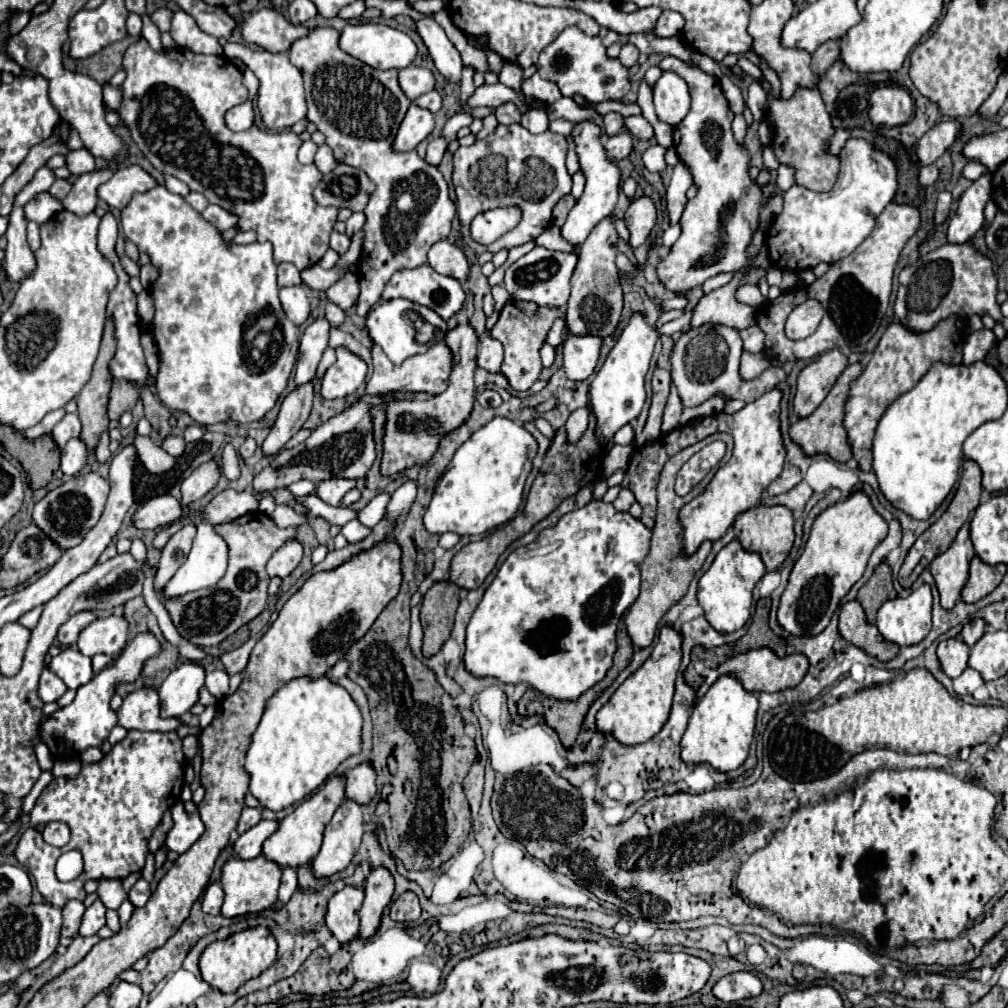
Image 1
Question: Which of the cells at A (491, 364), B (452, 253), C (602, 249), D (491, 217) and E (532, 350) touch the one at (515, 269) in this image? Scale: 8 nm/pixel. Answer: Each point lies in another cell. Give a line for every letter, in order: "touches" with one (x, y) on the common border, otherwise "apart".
A: apart
B: apart
C: touches (569, 281)
D: apart
E: touches (537, 304)

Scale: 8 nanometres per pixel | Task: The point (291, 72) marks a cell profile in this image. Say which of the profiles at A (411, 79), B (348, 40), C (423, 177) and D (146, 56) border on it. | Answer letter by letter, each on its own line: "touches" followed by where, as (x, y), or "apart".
A: apart
B: apart
C: touches (302, 81)
D: touches (278, 131)

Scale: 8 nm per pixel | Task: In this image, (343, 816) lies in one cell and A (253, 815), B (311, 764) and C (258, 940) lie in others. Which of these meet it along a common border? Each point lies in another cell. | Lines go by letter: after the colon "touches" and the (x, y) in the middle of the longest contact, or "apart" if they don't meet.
A: apart
B: apart
C: apart

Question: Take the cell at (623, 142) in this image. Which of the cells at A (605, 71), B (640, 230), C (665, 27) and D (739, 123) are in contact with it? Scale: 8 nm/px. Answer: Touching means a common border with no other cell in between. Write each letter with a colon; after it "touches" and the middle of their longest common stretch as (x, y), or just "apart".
A: apart
B: apart
C: apart
D: apart

